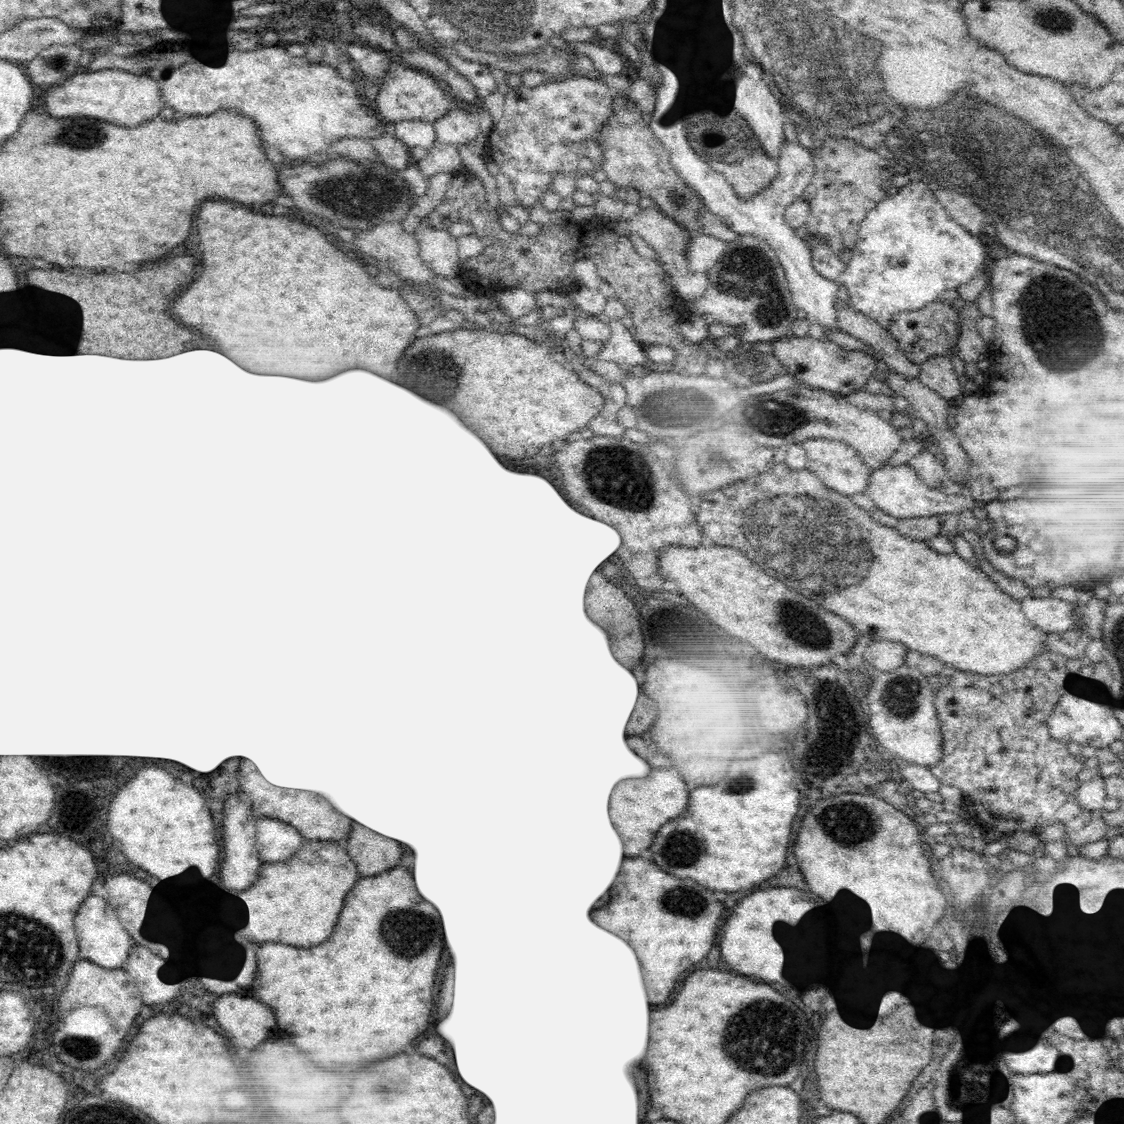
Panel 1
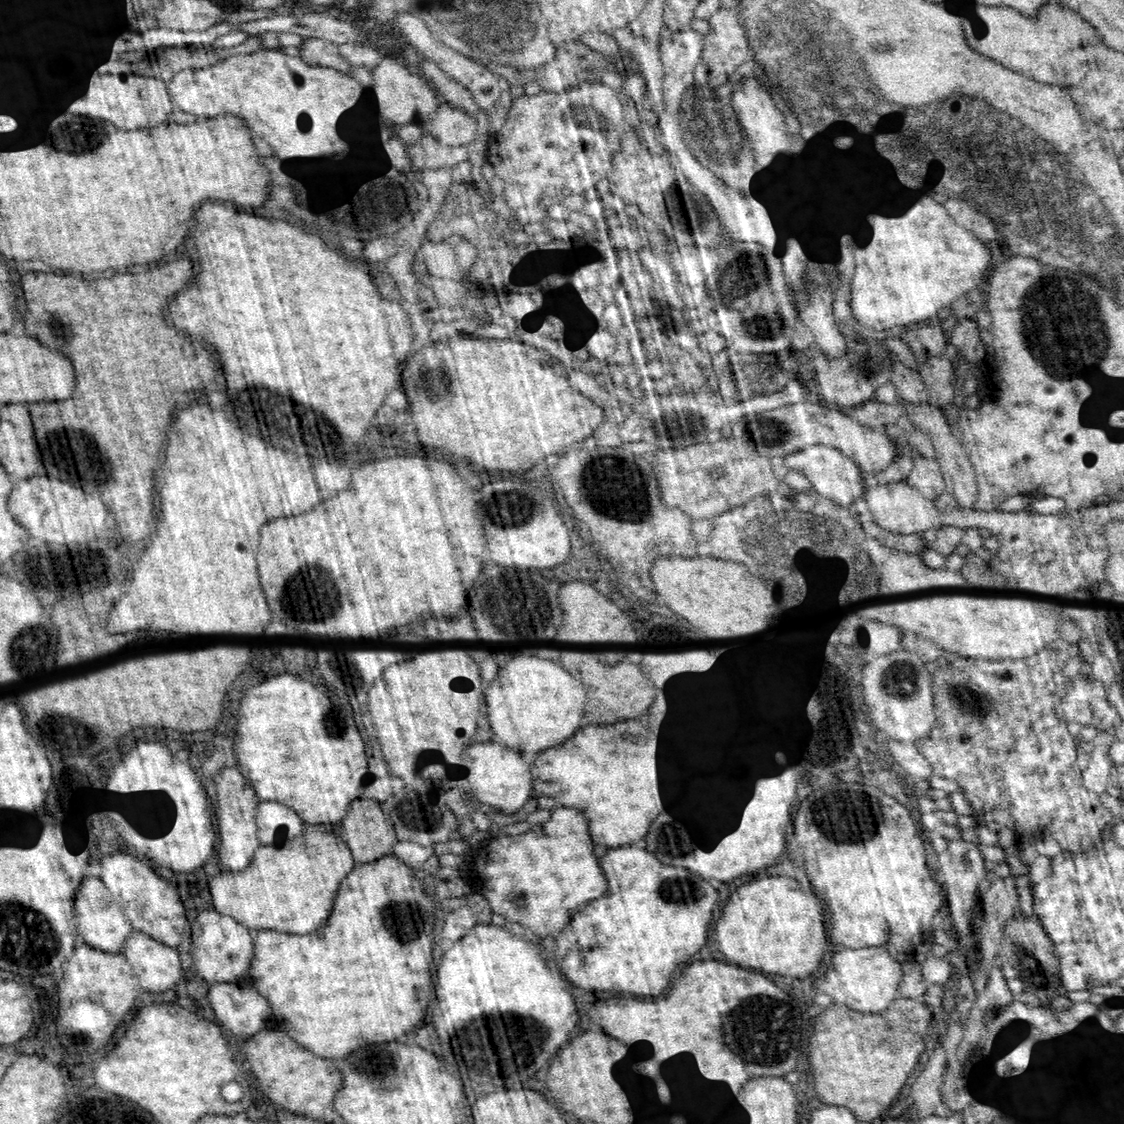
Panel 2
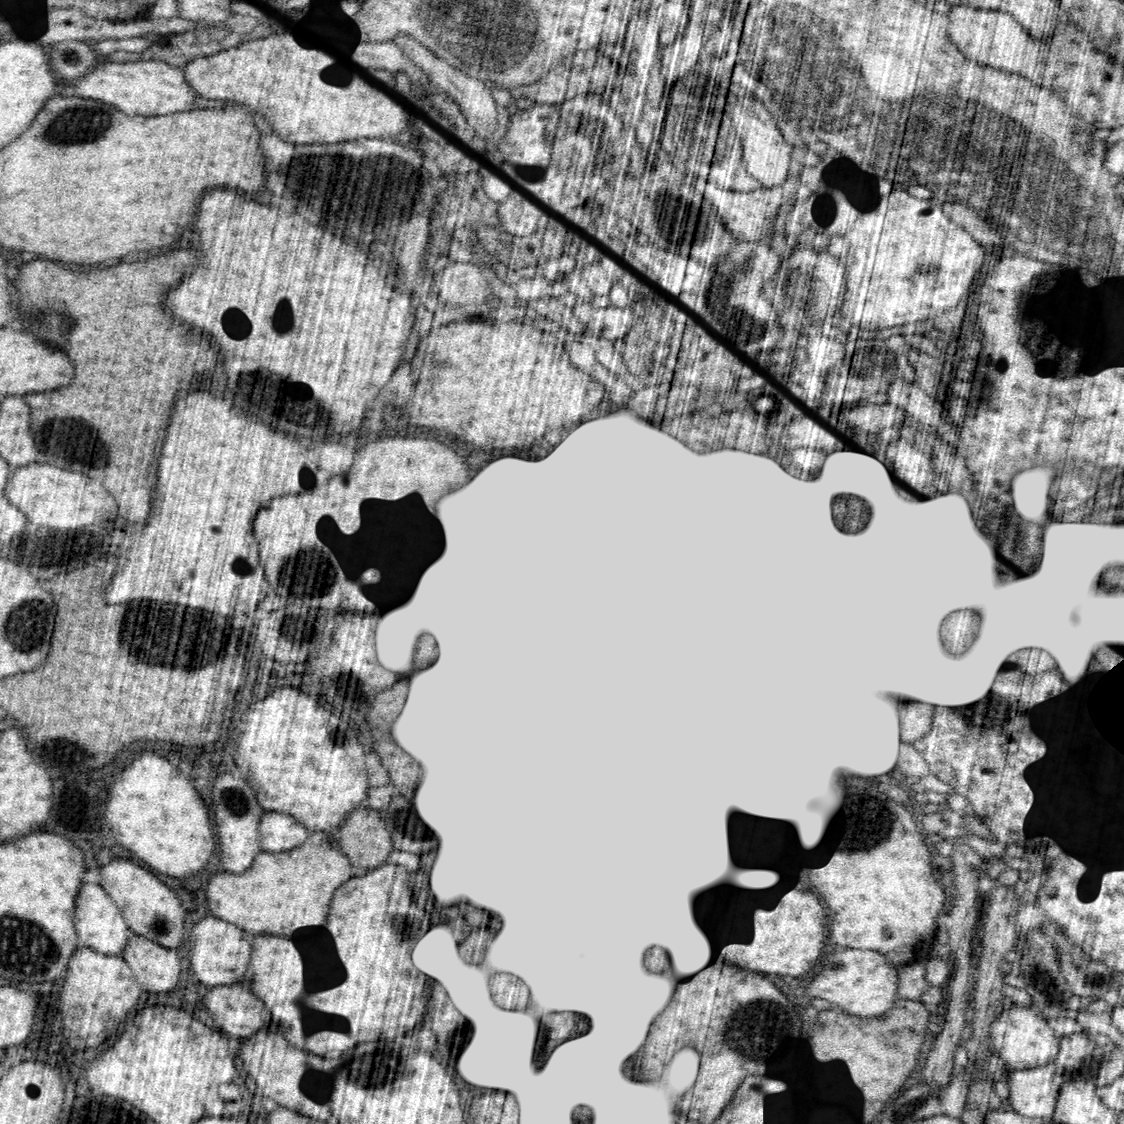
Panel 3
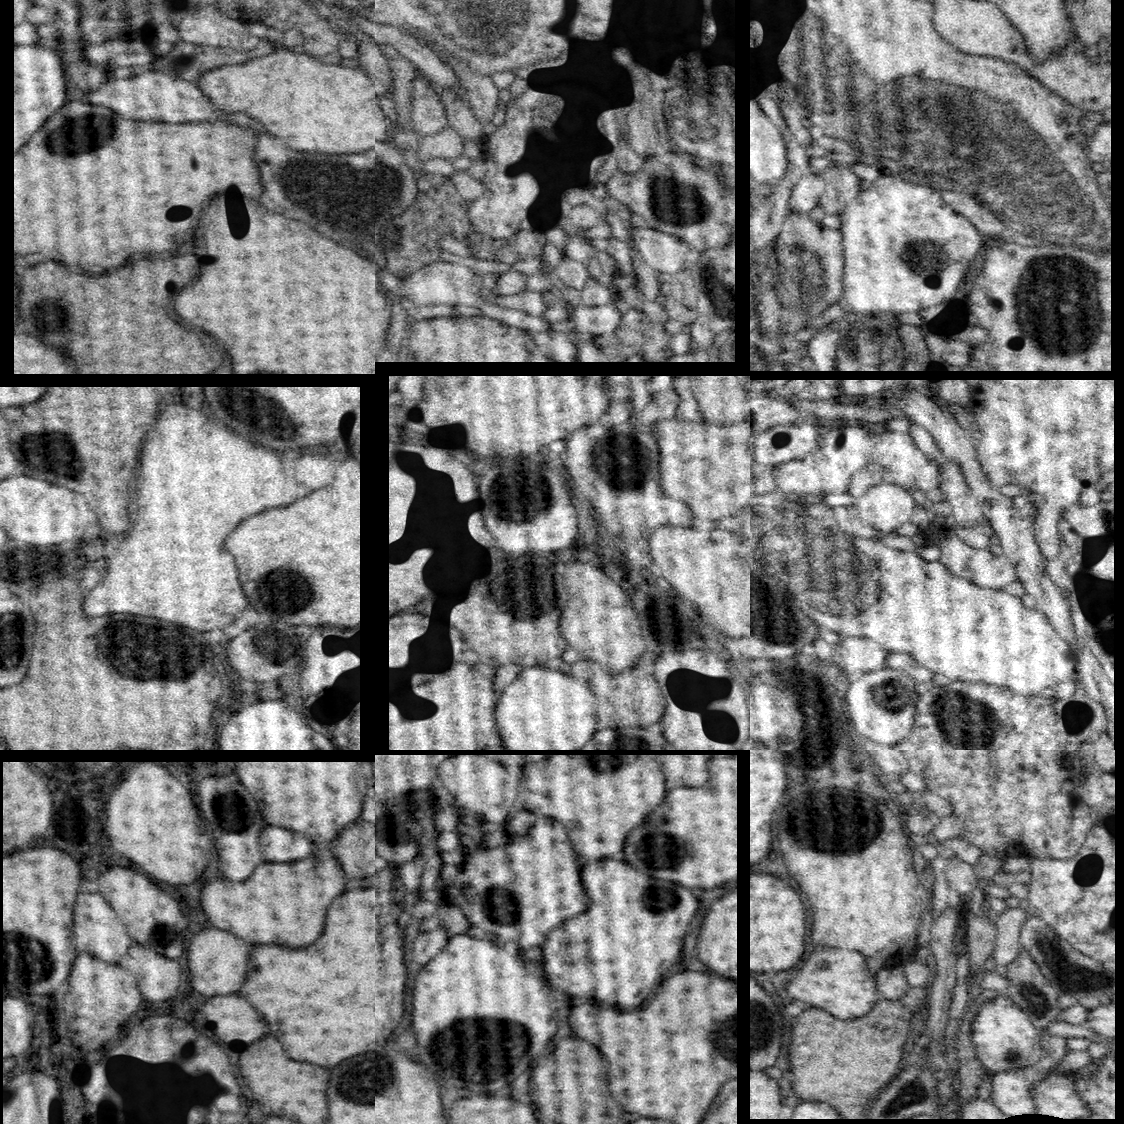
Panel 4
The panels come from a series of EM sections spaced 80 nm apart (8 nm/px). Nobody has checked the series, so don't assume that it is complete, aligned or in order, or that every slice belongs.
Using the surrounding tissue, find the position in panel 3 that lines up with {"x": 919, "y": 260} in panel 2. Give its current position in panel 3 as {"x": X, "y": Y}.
{"x": 912, "y": 263}

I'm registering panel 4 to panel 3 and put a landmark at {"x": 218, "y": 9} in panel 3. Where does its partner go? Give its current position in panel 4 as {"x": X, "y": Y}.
{"x": 220, "y": 24}

